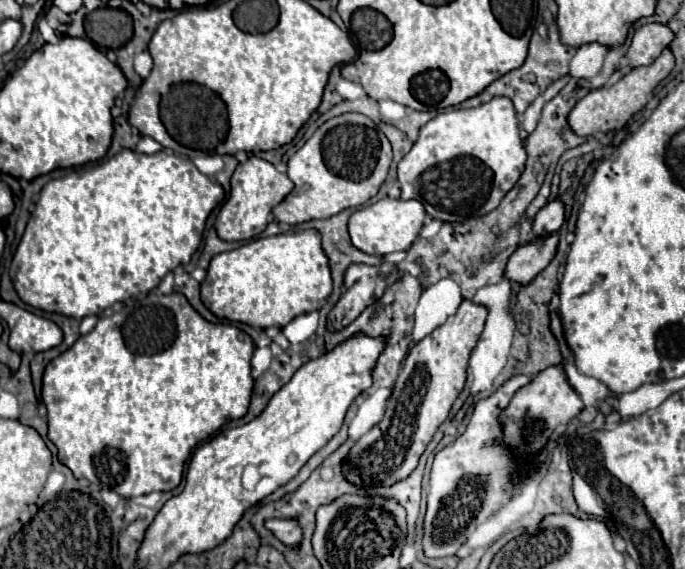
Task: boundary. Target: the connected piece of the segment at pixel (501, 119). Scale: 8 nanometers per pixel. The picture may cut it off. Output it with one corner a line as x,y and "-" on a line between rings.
495,96
491,102
475,108
463,108
459,104
449,112
440,110
433,120
421,128
417,142
397,166
401,198
421,200
425,212
441,222
465,222
467,218
481,218
493,212
525,170
527,156
515,116
513,102
503,96

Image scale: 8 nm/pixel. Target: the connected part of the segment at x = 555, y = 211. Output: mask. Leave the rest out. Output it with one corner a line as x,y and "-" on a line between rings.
555,198
537,212
533,220
533,232
537,236
545,236
545,234
557,232
563,222
565,222
565,206
559,198

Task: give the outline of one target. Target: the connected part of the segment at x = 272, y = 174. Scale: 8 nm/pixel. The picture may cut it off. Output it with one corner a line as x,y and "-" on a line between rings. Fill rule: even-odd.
251,156
245,164
239,164
231,176
229,200
221,206
219,216
215,220
215,230
217,230
219,238
227,240
227,242
257,238
265,230
267,218
269,218
273,206
277,206
291,190
293,190
293,182
287,178
287,174
277,172
273,164
269,164
257,156

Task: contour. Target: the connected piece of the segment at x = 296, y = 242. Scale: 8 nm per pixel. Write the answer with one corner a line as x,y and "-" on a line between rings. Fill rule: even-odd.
303,230
301,234
277,234
257,238
231,252
217,254
209,268
207,278
201,282
201,302
217,316
231,322
243,322
255,328
287,326
295,316
321,308
321,302
331,294
331,272
327,256
321,250
321,236
317,230

